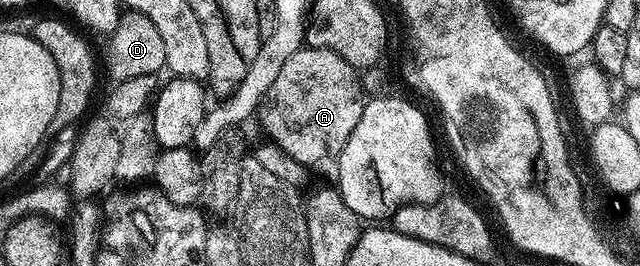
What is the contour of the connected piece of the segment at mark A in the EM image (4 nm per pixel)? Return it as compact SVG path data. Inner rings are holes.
M303 46L299 52L293 54L281 74L274 79L261 105L263 126L267 130L272 143L281 146L289 158L297 158L297 162L314 166L322 162L326 156L338 157L339 151L349 142L349 134L353 134L353 126L361 122L361 114L365 103L365 93L361 83L361 76L352 68L345 58L341 58L332 48L308 48Z

